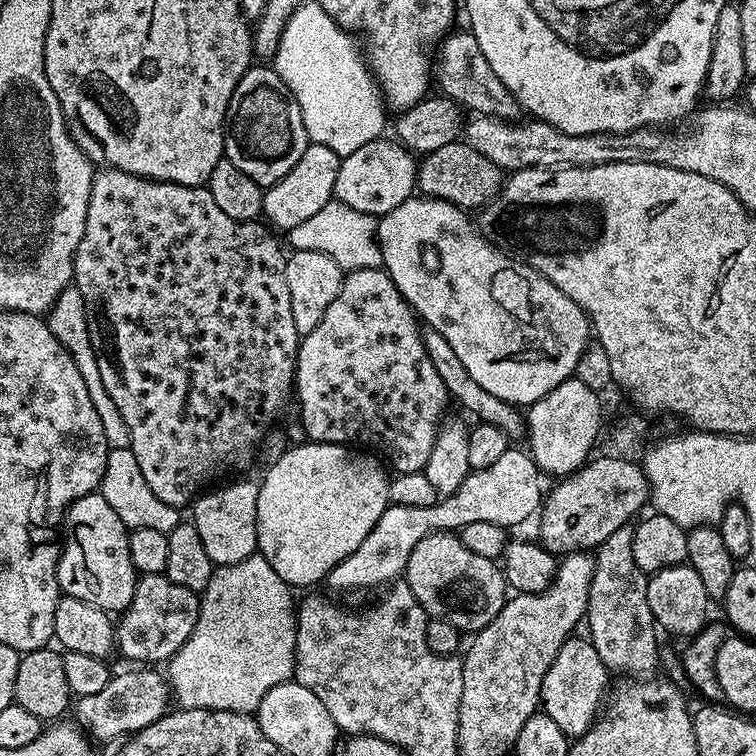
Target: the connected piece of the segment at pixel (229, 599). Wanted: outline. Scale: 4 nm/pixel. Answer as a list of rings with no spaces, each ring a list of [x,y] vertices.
[[[253,554],[242,562],[225,564],[212,573],[210,582],[200,596],[200,613],[190,638],[167,661],[166,679],[173,701],[180,708],[198,710],[230,710],[255,713],[274,686],[293,679],[296,671],[296,613],[298,600],[293,589],[274,571],[266,558]]]

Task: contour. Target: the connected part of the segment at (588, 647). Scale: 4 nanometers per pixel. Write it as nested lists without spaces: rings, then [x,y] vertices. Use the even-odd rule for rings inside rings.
[[[576,639],[567,640],[562,650],[558,650],[554,662],[550,662],[550,670],[546,670],[546,678],[542,678],[540,695],[542,711],[550,718],[554,718],[554,722],[569,738],[586,734],[586,730],[592,727],[610,688],[608,667],[604,665],[602,658],[598,658],[598,650],[594,650],[591,639]]]

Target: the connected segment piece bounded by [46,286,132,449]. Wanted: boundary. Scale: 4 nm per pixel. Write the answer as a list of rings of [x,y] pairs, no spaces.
[[[69,286],[67,290],[54,302],[54,306],[46,314],[46,319],[54,338],[62,342],[62,346],[74,358],[74,366],[78,366],[78,374],[82,374],[82,382],[86,382],[86,390],[90,394],[90,402],[94,402],[94,410],[98,410],[98,418],[102,418],[102,430],[106,433],[106,442],[109,449],[131,448],[130,426],[118,414],[118,406],[114,406],[114,401],[110,394],[106,394],[106,386],[102,386],[102,374],[98,374],[98,358],[94,346],[90,342],[90,330],[88,329],[88,309],[84,307],[84,299],[74,286]]]

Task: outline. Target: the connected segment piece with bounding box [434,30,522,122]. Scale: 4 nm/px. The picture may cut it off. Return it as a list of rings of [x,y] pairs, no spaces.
[[[456,30],[440,41],[434,56],[434,80],[435,83],[440,83],[439,91],[443,95],[469,113],[513,122],[521,119],[520,104],[514,94],[506,90],[502,78],[498,78],[494,70],[490,70],[490,62],[486,62],[486,54],[482,54],[482,49],[478,47],[478,38],[474,38],[471,31]]]

